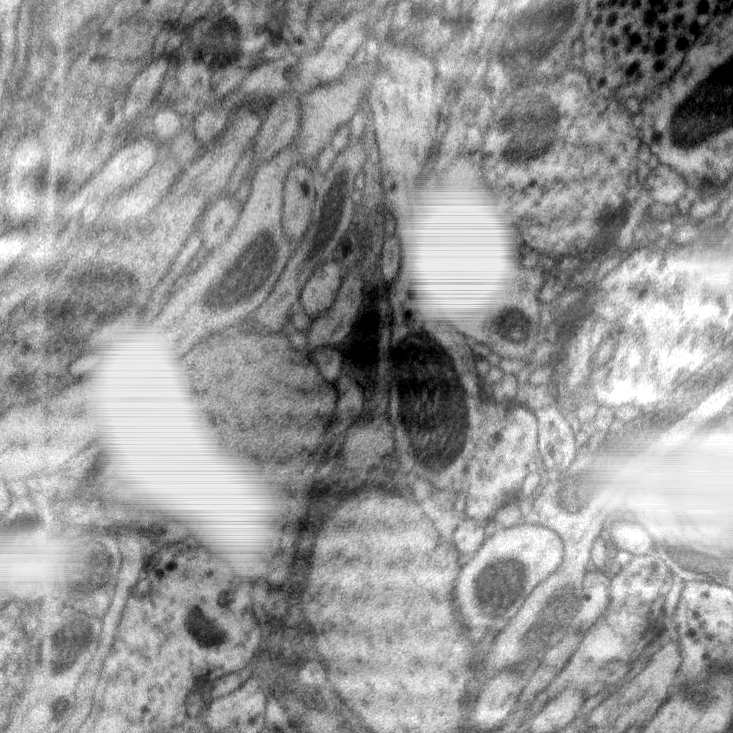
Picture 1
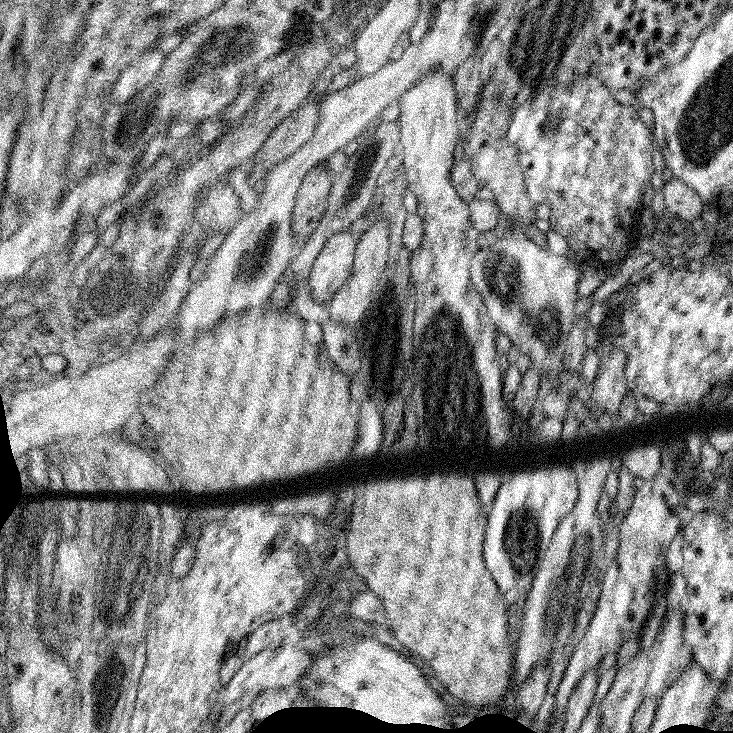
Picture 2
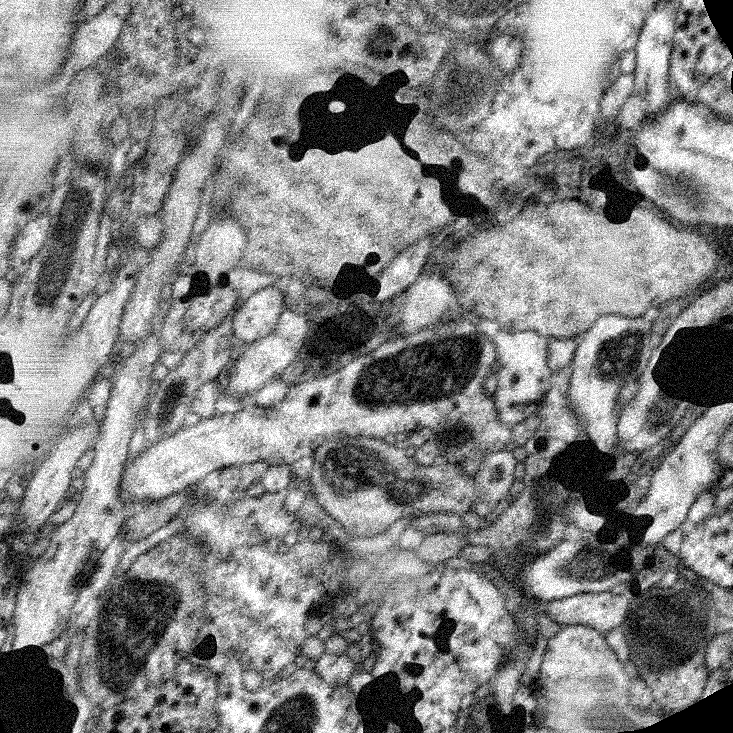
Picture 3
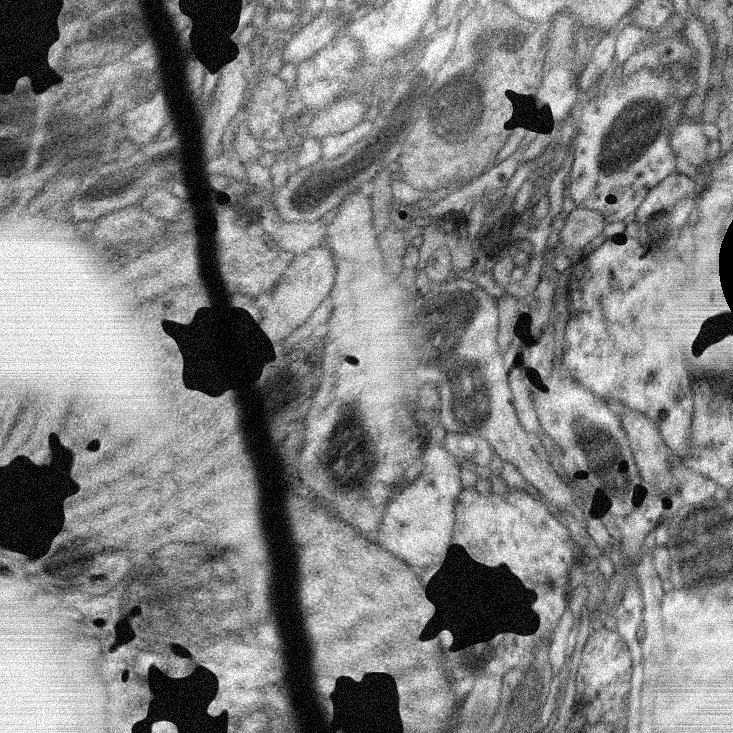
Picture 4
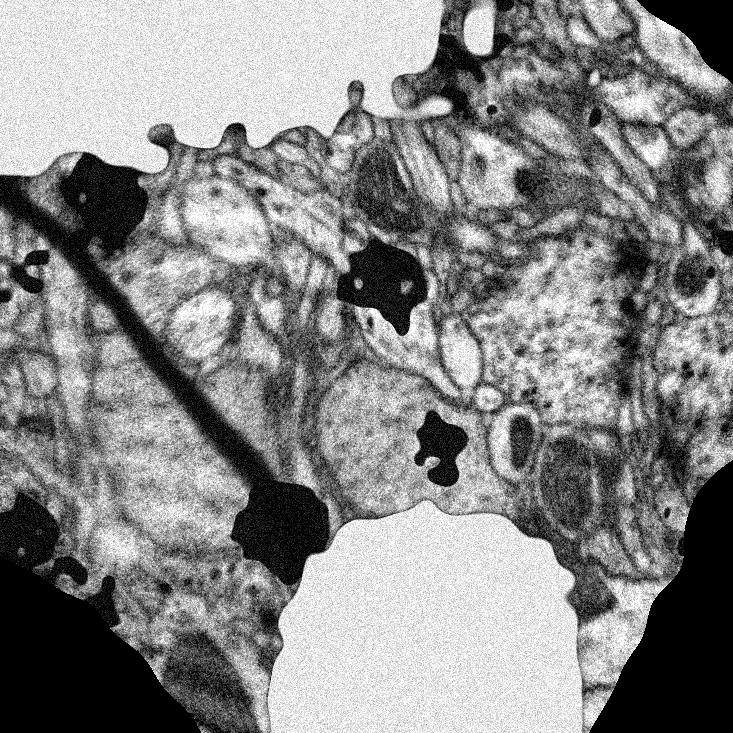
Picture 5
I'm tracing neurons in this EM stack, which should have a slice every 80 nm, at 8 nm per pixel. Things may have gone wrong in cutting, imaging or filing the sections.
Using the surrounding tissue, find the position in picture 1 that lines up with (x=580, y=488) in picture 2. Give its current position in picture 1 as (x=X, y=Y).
(x=564, y=555)

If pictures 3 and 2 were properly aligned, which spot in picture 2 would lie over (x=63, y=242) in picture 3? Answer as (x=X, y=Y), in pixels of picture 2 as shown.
(x=166, y=91)

